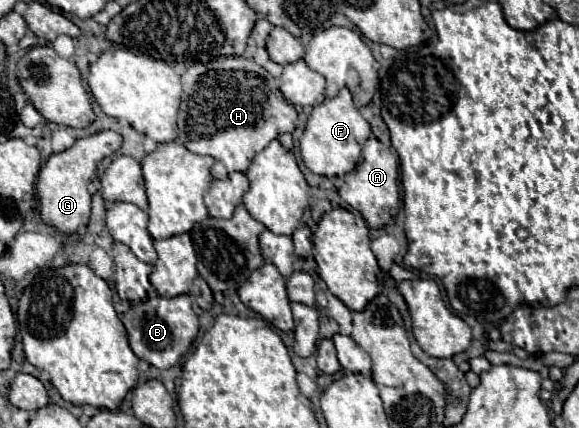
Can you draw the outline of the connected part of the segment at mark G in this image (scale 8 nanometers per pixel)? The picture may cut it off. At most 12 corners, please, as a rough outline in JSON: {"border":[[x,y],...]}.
{"border":[[98,132],[52,154],[36,182],[40,220],[76,234],[90,218],[88,182],[120,148]]}

